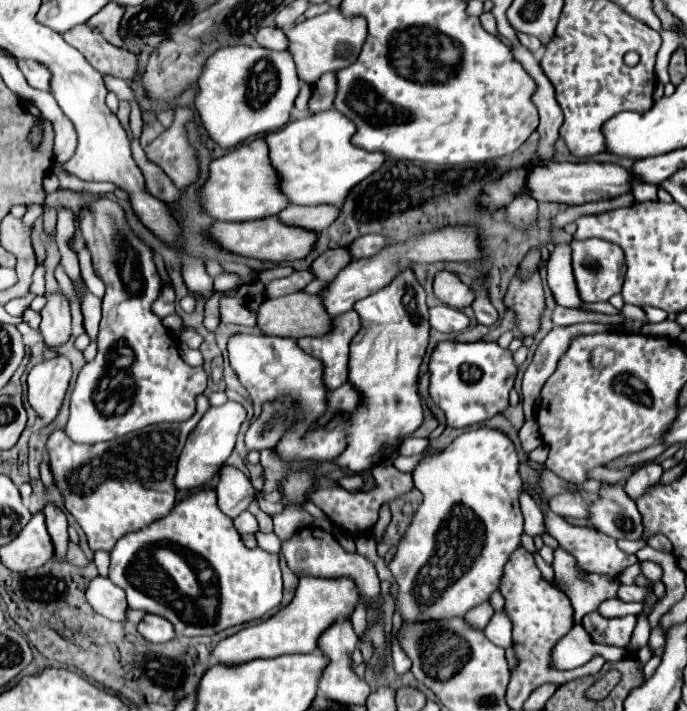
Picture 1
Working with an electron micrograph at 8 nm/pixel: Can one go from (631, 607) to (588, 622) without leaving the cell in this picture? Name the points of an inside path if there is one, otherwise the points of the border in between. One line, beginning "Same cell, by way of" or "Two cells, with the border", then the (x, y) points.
Two cells, with the border (598, 611), (603, 616), (611, 618), (623, 617), (628, 615), (638, 615)

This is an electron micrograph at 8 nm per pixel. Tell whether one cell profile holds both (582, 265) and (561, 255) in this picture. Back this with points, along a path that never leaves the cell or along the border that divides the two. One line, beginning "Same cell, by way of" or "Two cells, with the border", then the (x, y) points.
Two cells, with the border (570, 244), (572, 248), (572, 271), (574, 274), (576, 287), (579, 291), (579, 296), (581, 296), (581, 300), (584, 300), (586, 303)

